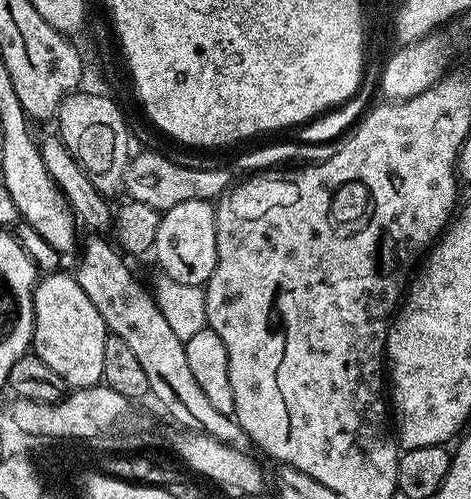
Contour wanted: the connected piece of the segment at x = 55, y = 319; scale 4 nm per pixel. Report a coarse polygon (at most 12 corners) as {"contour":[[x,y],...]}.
{"contour":[[75,274],[37,282],[31,350],[69,388],[103,380],[109,330]]}

